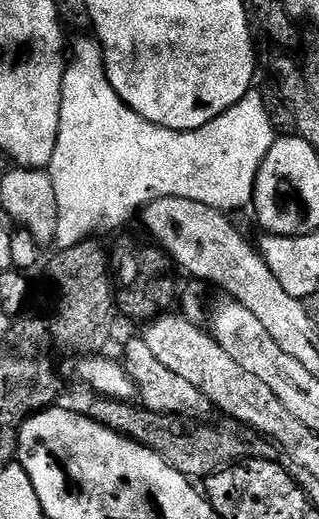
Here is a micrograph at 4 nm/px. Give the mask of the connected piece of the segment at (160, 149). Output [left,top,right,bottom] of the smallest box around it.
[49,37,277,249]

